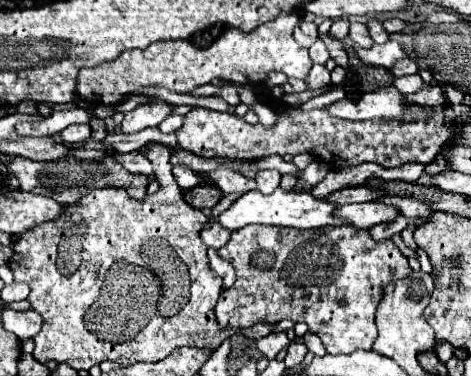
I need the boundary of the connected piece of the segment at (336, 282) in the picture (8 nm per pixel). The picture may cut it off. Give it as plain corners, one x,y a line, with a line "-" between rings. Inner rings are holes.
261,224
247,226
231,232
229,244
217,252
221,258
231,262
237,272
235,284
219,294
219,302
215,306
217,324
221,328
251,328
259,322
275,324
279,320
305,322
309,332
323,340
329,354
351,354
359,348
369,350
377,336
375,310
383,300
383,288
413,272
407,256
401,254
391,238
375,242
367,230
353,226
325,226
315,228
313,232

